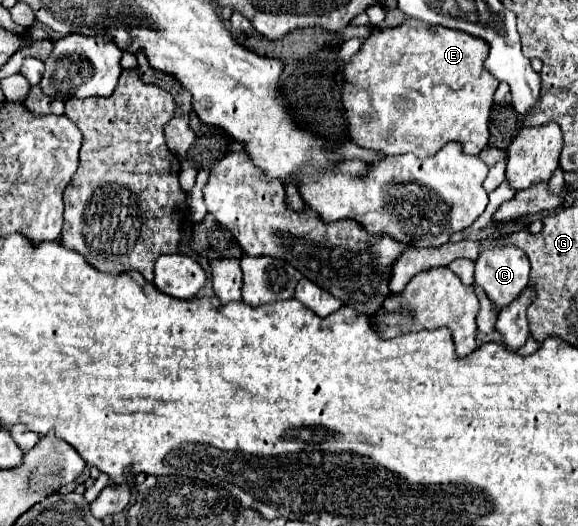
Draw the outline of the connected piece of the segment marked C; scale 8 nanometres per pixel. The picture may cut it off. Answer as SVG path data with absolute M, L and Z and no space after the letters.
M483 239L483 241L485 241L485 249L481 251L475 263L475 283L485 289L495 311L501 311L525 291L529 283L529 259L519 247L495 245L497 239Z

